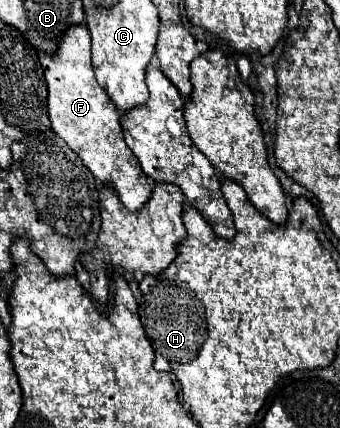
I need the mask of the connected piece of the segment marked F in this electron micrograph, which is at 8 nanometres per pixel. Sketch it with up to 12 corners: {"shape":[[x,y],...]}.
{"shape":[[88,28],[40,54],[52,130],[128,210],[152,186],[94,78]]}

